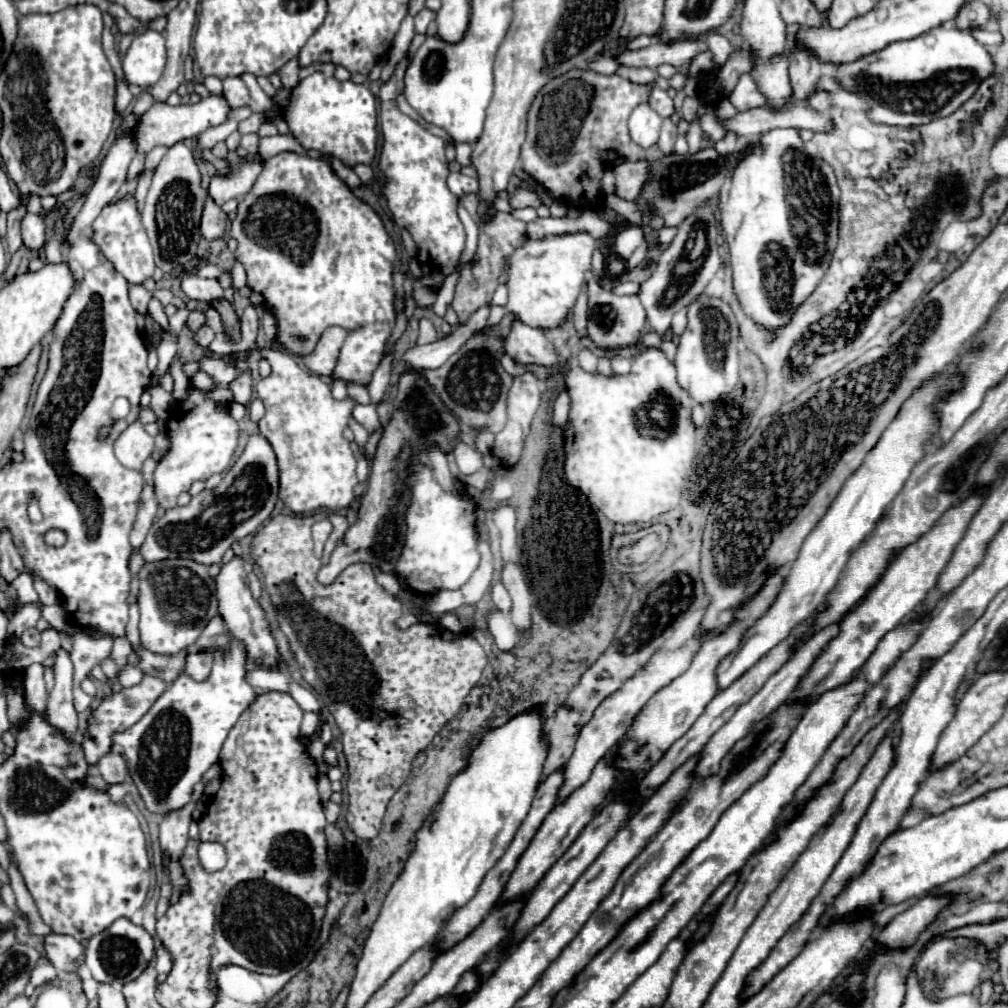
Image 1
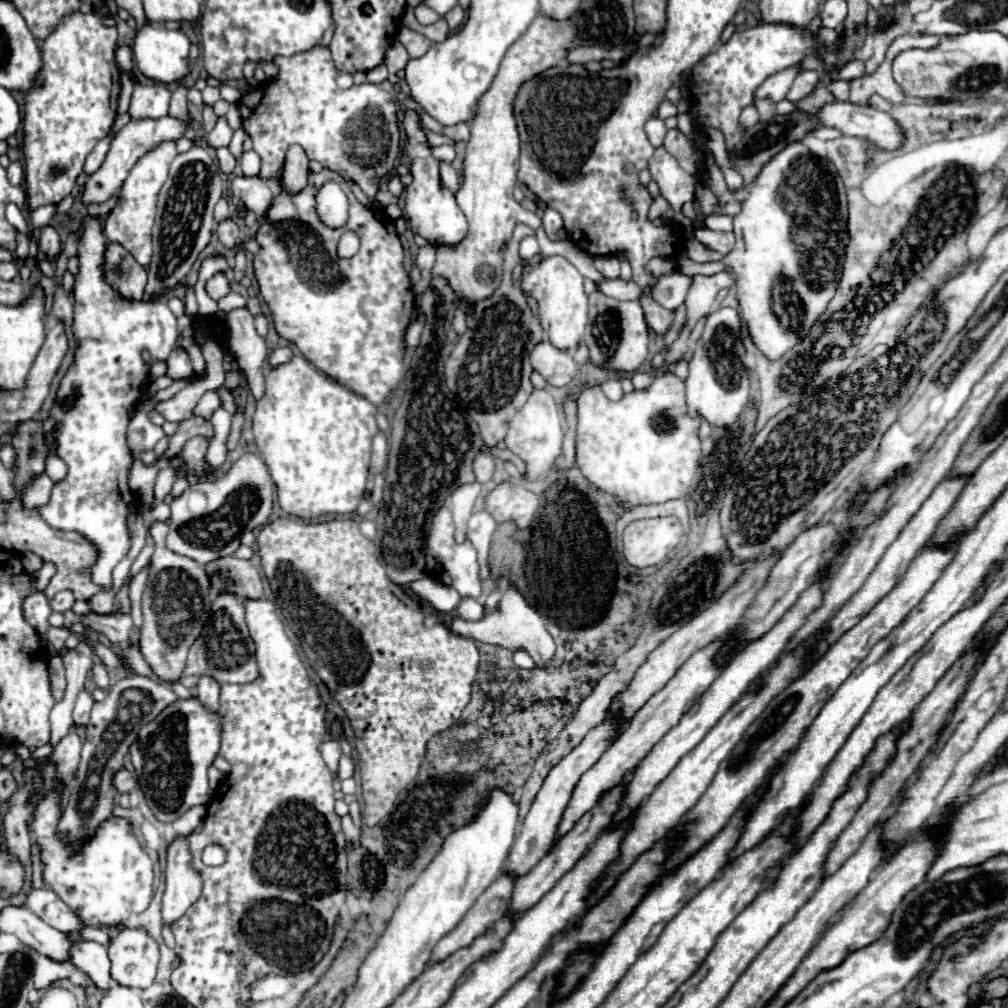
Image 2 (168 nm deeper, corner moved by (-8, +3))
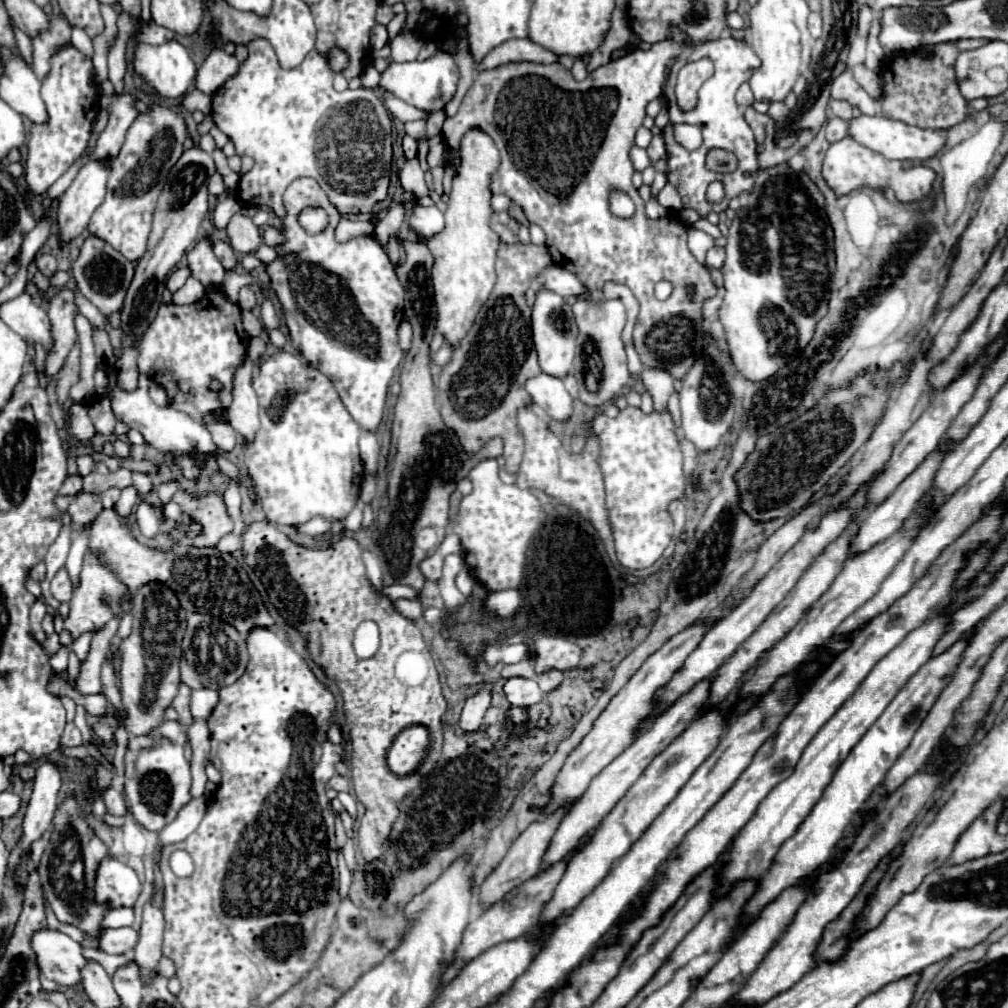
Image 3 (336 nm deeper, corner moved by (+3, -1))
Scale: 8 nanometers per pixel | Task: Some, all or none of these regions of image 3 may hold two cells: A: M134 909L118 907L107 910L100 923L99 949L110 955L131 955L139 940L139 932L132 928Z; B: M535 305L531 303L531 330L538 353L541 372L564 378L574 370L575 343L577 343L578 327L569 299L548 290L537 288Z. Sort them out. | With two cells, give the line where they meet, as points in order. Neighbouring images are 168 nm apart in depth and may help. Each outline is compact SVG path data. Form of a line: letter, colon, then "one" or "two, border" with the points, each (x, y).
A: two, border (131, 926), (116, 928), (102, 930)
B: one

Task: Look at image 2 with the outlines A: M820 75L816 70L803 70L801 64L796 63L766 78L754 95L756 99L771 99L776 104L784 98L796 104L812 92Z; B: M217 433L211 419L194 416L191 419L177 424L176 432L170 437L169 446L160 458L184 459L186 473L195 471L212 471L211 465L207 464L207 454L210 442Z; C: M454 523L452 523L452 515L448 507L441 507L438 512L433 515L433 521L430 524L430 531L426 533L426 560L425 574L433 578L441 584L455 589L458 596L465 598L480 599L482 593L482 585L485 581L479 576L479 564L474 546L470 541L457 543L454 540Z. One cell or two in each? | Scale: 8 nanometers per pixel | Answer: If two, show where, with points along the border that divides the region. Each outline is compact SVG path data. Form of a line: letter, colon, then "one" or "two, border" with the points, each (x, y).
A: two, border (803, 70), (789, 86), (785, 98)
B: two, border (209, 442), (201, 435), (196, 435), (181, 448), (178, 457)
C: one

